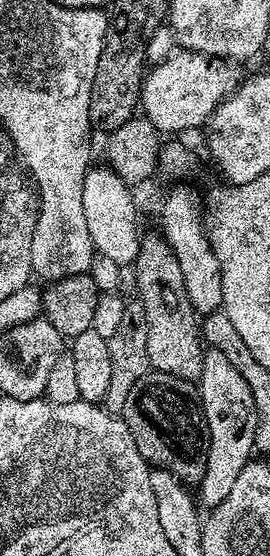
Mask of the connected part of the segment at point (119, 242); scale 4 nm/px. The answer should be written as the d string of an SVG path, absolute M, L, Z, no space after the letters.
M90 168L85 171L83 180L83 216L87 216L87 227L93 241L93 249L102 258L113 261L122 268L132 267L137 261L137 254L141 251L141 234L137 230L137 206L129 195L130 187L111 168L96 170Z

